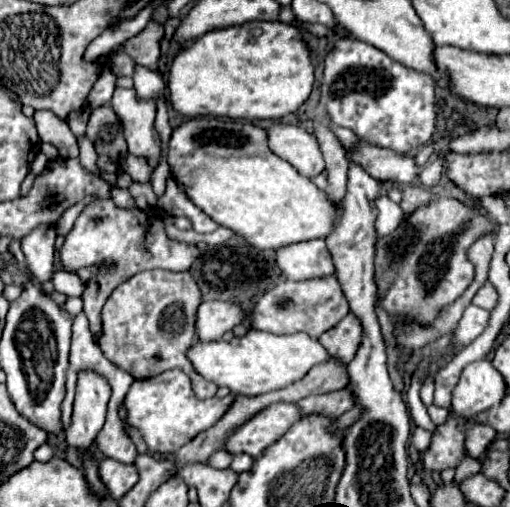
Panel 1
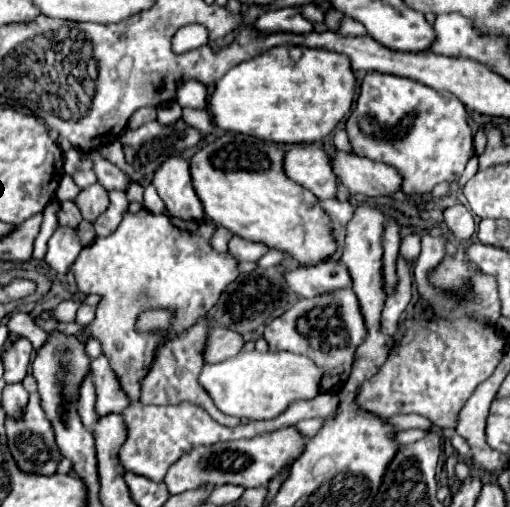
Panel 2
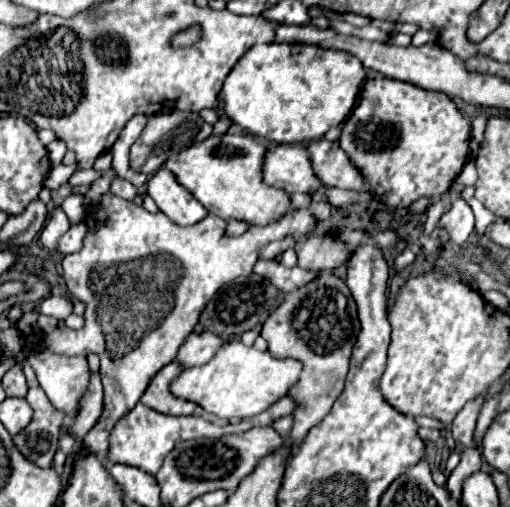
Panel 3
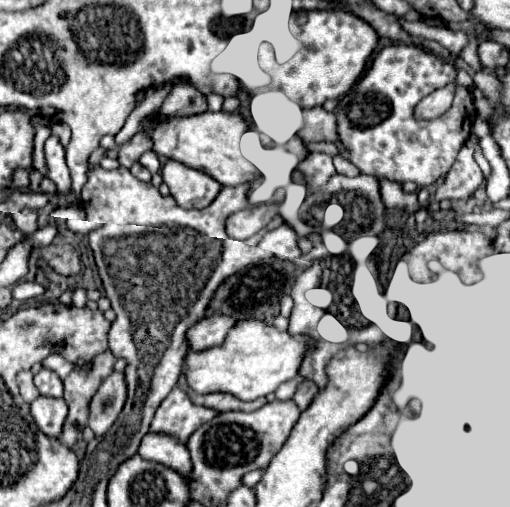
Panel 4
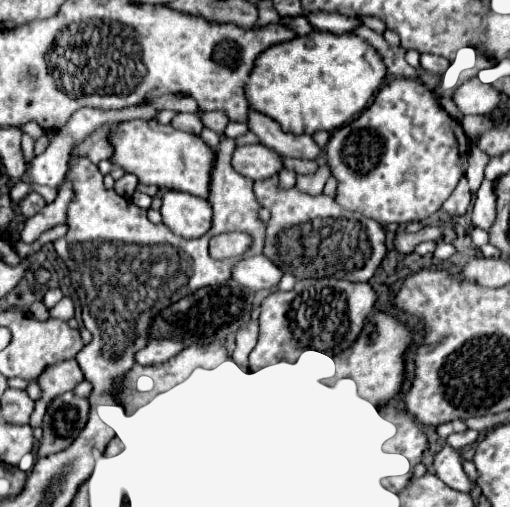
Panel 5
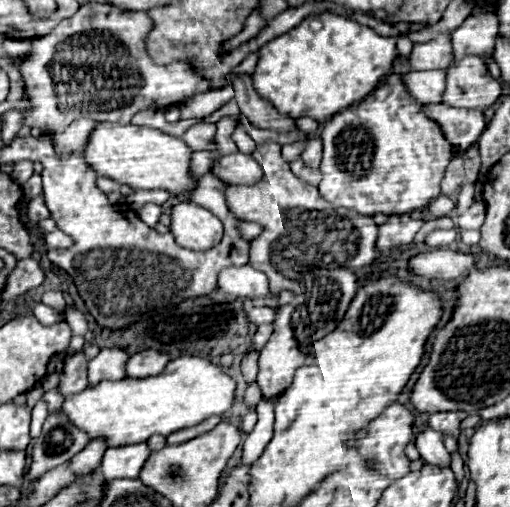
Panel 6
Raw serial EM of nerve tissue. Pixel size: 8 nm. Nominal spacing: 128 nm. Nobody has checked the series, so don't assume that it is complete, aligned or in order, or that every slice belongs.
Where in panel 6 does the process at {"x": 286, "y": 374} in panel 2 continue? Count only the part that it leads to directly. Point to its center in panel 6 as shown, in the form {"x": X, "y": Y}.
{"x": 129, "y": 411}

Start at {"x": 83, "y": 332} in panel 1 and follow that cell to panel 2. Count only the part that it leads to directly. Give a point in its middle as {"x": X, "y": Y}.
{"x": 110, "y": 399}

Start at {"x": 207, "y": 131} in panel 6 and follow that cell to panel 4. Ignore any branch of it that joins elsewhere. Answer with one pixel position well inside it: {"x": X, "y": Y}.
{"x": 185, "y": 99}

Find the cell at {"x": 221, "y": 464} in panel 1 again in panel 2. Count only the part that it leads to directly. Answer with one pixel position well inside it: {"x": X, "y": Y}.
{"x": 223, "y": 496}

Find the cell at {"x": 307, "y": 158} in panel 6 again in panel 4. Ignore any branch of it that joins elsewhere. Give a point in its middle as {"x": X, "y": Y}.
{"x": 318, "y": 167}

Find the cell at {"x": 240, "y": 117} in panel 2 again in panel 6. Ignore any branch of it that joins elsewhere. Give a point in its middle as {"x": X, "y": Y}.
{"x": 329, "y": 62}

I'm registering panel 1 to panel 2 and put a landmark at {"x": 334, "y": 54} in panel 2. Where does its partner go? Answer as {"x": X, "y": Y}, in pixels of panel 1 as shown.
{"x": 300, "y": 29}

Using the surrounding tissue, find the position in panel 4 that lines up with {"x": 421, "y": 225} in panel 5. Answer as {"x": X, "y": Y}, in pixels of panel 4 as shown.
{"x": 429, "y": 190}

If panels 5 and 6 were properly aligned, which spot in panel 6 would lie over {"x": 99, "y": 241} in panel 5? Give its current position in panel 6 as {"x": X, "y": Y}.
{"x": 103, "y": 252}

